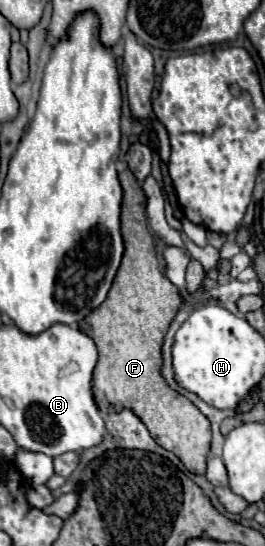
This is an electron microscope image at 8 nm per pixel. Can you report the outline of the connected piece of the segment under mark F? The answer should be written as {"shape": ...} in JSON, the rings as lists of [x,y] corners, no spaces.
{"shape":[[[122,171],[118,177],[124,189],[122,237],[126,249],[108,299],[86,319],[90,337],[100,353],[98,367],[94,369],[92,393],[94,399],[98,399],[98,409],[102,413],[114,413],[122,407],[132,409],[144,421],[158,445],[174,451],[190,473],[204,475],[212,441],[210,421],[192,401],[170,389],[160,371],[164,335],[184,299],[180,299],[176,285],[160,271],[154,235],[146,221],[146,195],[140,183],[132,171]]]}

